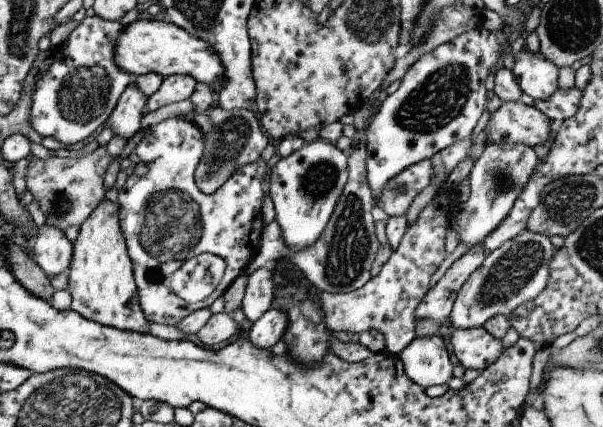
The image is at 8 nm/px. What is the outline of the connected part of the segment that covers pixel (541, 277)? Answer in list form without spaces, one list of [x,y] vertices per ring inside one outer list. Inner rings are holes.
[[[529,229],[519,232],[488,254],[481,267],[461,286],[450,313],[450,324],[456,329],[469,329],[482,327],[487,320],[499,314],[509,318],[515,308],[534,300],[546,288],[550,276],[549,264],[555,252],[545,234]]]

